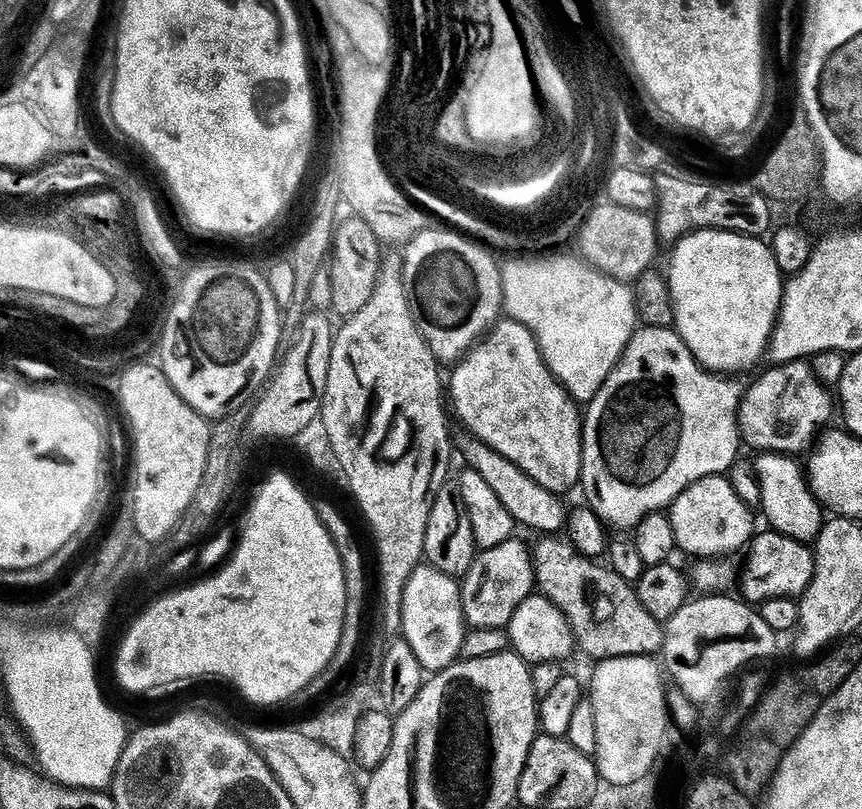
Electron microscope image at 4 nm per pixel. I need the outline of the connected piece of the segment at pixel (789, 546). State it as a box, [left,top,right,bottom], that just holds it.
[738,532,815,606]

